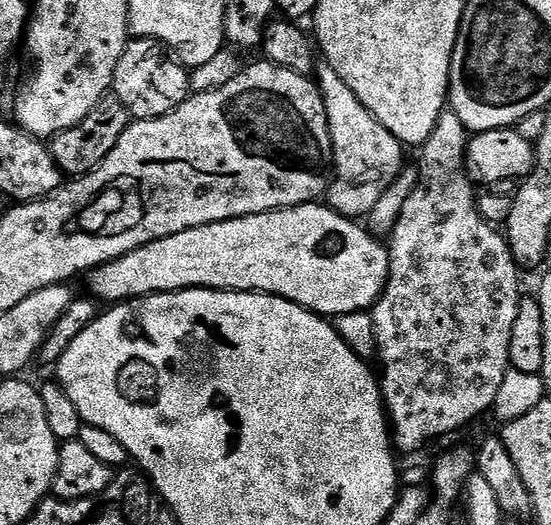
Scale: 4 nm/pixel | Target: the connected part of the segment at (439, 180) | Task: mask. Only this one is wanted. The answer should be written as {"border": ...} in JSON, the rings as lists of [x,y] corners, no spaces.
{"border":[[[446,109],[439,117],[437,128],[431,133],[429,140],[423,144],[417,184],[411,195],[407,197],[403,211],[399,213],[399,221],[392,235],[388,236],[389,276],[381,291],[381,296],[371,308],[377,342],[376,358],[381,359],[381,371],[379,370],[381,397],[391,424],[392,434],[395,436],[395,447],[398,452],[417,451],[420,447],[427,446],[432,439],[441,439],[444,435],[453,435],[456,431],[463,430],[468,423],[475,422],[484,411],[485,414],[492,412],[495,396],[499,394],[499,385],[503,385],[503,377],[511,369],[509,366],[511,329],[515,326],[515,313],[519,313],[519,305],[523,298],[521,283],[517,280],[519,268],[516,261],[513,260],[508,239],[494,224],[486,221],[477,208],[475,184],[466,170],[470,138],[470,132],[466,131],[463,121],[459,121],[459,117],[452,109]]]}

